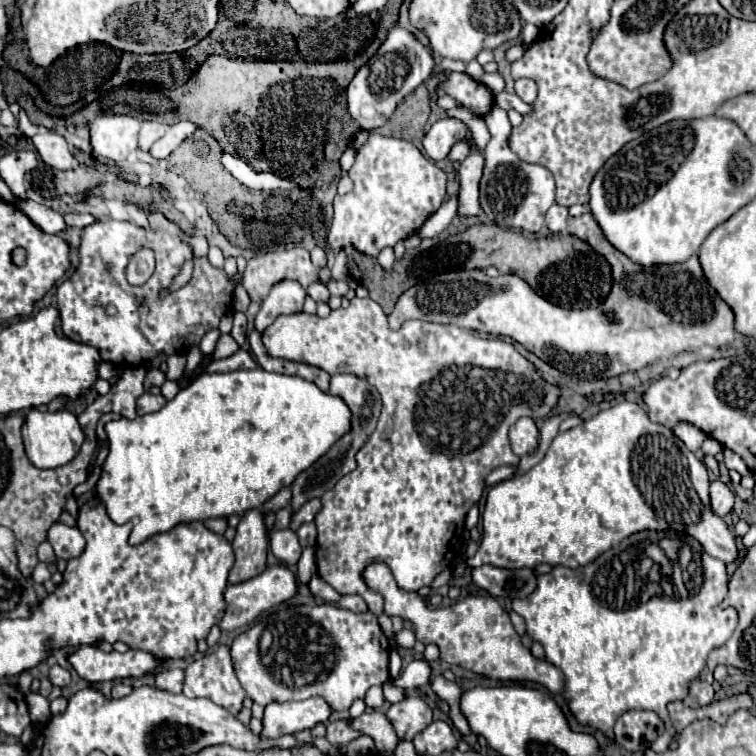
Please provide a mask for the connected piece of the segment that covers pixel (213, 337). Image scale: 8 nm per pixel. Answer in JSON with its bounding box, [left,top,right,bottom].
[200,329,221,355]

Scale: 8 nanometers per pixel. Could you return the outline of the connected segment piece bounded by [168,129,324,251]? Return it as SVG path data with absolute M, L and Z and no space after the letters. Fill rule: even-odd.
M198 129L192 137L188 137L170 157L170 165L182 175L188 185L200 195L200 199L208 207L208 215L216 221L220 233L240 249L272 249L282 245L300 243L306 235L318 233L324 227L324 213L320 201L304 189L296 191L254 191L236 181L222 165L220 165L220 145L212 135Z

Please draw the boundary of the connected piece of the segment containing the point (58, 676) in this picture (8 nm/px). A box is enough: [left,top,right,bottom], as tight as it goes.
[48,665,70,687]

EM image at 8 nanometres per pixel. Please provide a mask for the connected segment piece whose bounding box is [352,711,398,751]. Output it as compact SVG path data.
M382 711L362 713L360 717L352 719L352 727L370 735L378 751L394 751L398 745L398 739L392 735L392 727L388 727L388 719L384 719Z

